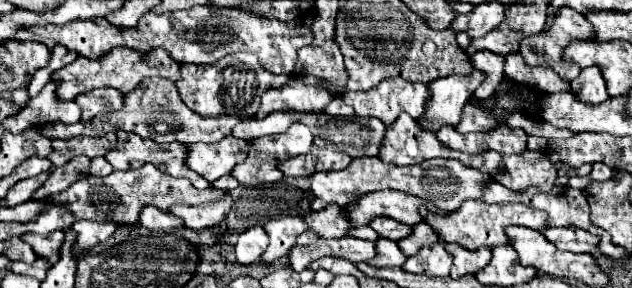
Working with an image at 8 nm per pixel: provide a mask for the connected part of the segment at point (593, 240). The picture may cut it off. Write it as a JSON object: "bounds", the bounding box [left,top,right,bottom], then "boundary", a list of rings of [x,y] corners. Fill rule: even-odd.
{"bounds":[543,226,599,254],"boundary":[[[569,226],[569,228],[547,228],[543,234],[557,248],[567,250],[567,252],[575,252],[575,254],[591,252],[599,244],[599,236],[595,236],[595,234],[587,232],[587,230],[575,228],[575,226]]]}

